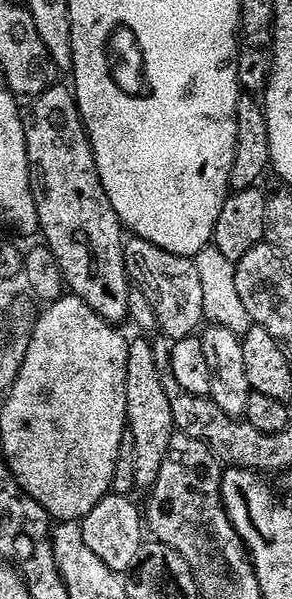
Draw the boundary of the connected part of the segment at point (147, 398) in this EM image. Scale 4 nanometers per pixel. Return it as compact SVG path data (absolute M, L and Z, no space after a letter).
M137 336L141 337L132 338L127 347L125 423L135 451L135 486L138 490L147 491L159 475L159 467L163 467L163 455L167 455L167 443L171 443L175 426L171 419L171 403L167 403L167 391L163 391L163 383L159 383L153 342L148 336Z

